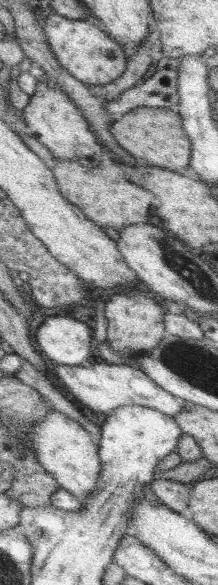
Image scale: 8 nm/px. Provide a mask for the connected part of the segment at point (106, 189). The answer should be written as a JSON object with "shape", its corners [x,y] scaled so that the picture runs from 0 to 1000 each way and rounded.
{"shape":[[[243,272],[229,285],[289,338],[372,357],[417,379],[468,391],[514,390],[546,395],[596,383],[674,383],[693,356],[734,350],[702,332],[610,315],[546,280],[514,275],[482,275],[454,285],[417,289],[417,284],[372,282],[353,275]]]}

